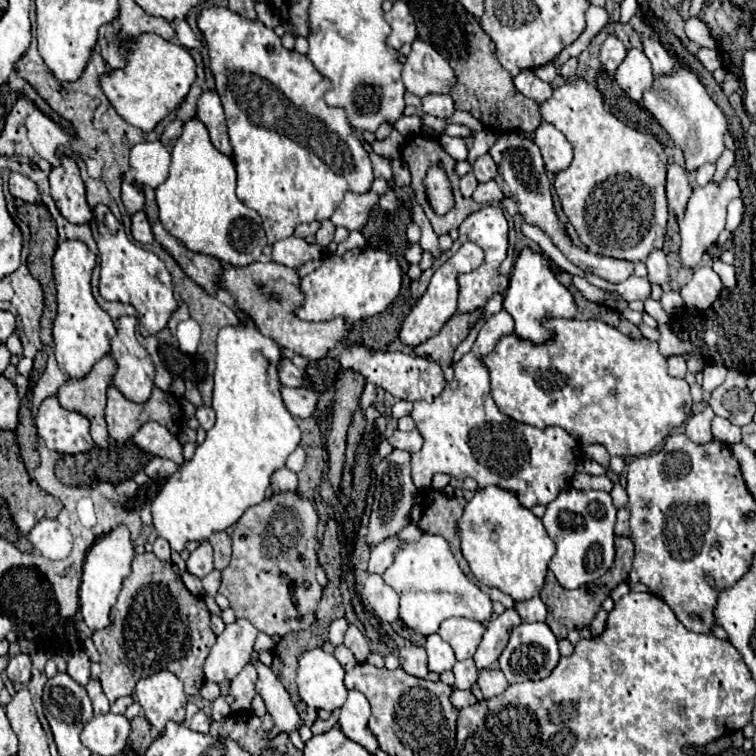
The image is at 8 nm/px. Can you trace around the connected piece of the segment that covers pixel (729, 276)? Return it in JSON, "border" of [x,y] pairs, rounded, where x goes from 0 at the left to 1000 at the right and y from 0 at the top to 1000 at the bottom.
{"border":[[[944,343],[942,356],[952,364],[958,380],[971,380],[971,374],[974,374],[974,358],[971,358],[971,351],[960,351],[960,348],[955,348],[952,343]]]}

